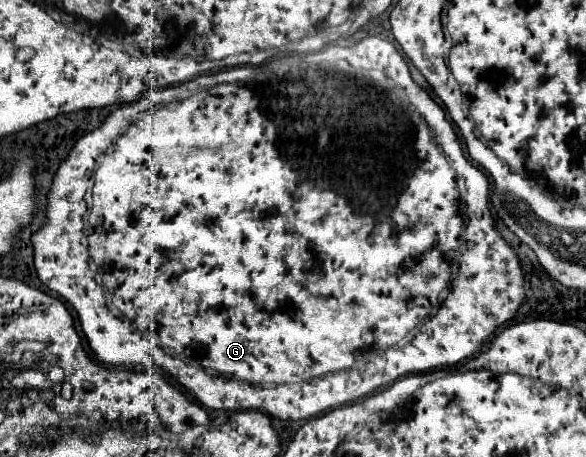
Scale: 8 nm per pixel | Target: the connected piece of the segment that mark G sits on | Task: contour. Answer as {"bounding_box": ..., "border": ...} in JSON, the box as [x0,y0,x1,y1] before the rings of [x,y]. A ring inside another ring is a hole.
{"bounding_box":[32,37,524,419],"border":[[[366,37],[366,39],[362,39],[362,40],[361,40],[361,41],[360,41],[360,42],[358,42],[358,43],[357,43],[357,44],[355,44],[355,45],[352,45],[352,46],[349,46],[349,47],[340,47],[340,46],[337,46],[337,45],[335,45],[335,43],[336,43],[336,42],[335,42],[335,41],[334,41],[334,42],[332,42],[332,43],[329,43],[329,44],[328,44],[328,45],[326,45],[326,47],[323,47],[323,48],[322,48],[322,50],[320,50],[320,51],[316,51],[316,53],[307,53],[307,54],[304,54],[304,55],[291,55],[291,54],[286,54],[286,55],[290,55],[290,57],[279,57],[279,56],[276,56],[276,57],[278,57],[278,59],[272,59],[272,61],[270,61],[270,63],[266,63],[266,65],[262,65],[262,67],[234,67],[234,68],[230,68],[230,69],[229,69],[229,70],[222,70],[222,71],[220,71],[220,72],[218,72],[218,73],[215,73],[215,74],[209,74],[209,75],[203,75],[203,76],[199,76],[199,77],[197,77],[197,78],[195,78],[195,79],[193,79],[193,80],[191,80],[191,81],[188,81],[188,82],[185,82],[185,83],[181,83],[181,84],[179,84],[179,86],[178,86],[178,85],[170,85],[170,86],[173,86],[173,87],[168,87],[168,88],[166,88],[166,89],[159,89],[159,88],[157,88],[157,89],[148,89],[148,90],[147,90],[147,91],[146,91],[146,93],[144,93],[144,94],[143,94],[143,95],[142,95],[142,99],[140,99],[140,101],[138,101],[138,103],[134,103],[134,105],[124,105],[124,107],[120,107],[120,109],[124,109],[124,113],[122,113],[122,111],[120,111],[120,109],[116,109],[116,111],[114,111],[114,115],[112,115],[112,113],[110,113],[110,117],[108,117],[108,119],[106,119],[106,121],[104,121],[104,123],[102,123],[102,127],[100,127],[100,129],[96,129],[96,131],[92,131],[92,133],[88,133],[88,135],[84,135],[84,137],[82,137],[82,139],[78,139],[78,141],[76,141],[76,145],[74,145],[74,147],[72,147],[72,151],[70,151],[70,155],[68,155],[68,159],[66,159],[66,161],[64,161],[64,163],[62,163],[62,165],[60,165],[60,169],[58,169],[58,171],[56,171],[56,177],[54,177],[54,183],[52,183],[52,189],[50,189],[50,193],[48,193],[48,221],[46,221],[46,225],[44,225],[44,227],[42,227],[42,229],[40,229],[40,231],[36,231],[36,233],[34,233],[34,235],[32,235],[32,243],[34,243],[34,267],[36,267],[36,273],[38,273],[38,277],[40,277],[40,281],[42,281],[42,283],[44,283],[44,285],[46,285],[46,287],[48,287],[48,289],[50,289],[50,291],[52,291],[52,293],[56,293],[56,295],[60,295],[60,297],[62,297],[62,299],[64,299],[64,301],[68,301],[68,303],[70,303],[70,305],[72,305],[72,307],[74,307],[74,309],[76,309],[76,313],[78,313],[78,319],[80,319],[80,325],[82,325],[82,331],[84,331],[84,335],[86,335],[86,337],[88,337],[88,345],[90,345],[90,343],[92,343],[92,351],[94,351],[94,353],[96,353],[96,357],[98,357],[98,361],[100,361],[100,363],[104,363],[104,365],[110,365],[110,367],[124,367],[124,369],[132,369],[132,367],[138,367],[138,366],[140,366],[140,367],[142,367],[142,368],[143,368],[143,369],[144,369],[144,370],[147,370],[147,371],[150,371],[150,372],[159,372],[159,371],[162,371],[162,373],[166,373],[166,375],[170,375],[170,377],[174,377],[174,379],[176,379],[176,381],[178,381],[178,383],[180,383],[180,385],[182,385],[182,387],[184,387],[184,389],[186,389],[186,391],[188,391],[188,393],[190,393],[190,395],[192,395],[192,397],[194,397],[194,399],[196,399],[196,401],[198,401],[198,403],[200,403],[200,405],[204,405],[204,407],[206,407],[206,409],[224,409],[224,411],[244,411],[244,409],[256,409],[256,411],[262,411],[262,409],[264,409],[264,411],[266,411],[266,413],[268,413],[268,415],[272,415],[272,417],[278,417],[278,419],[310,419],[310,417],[318,417],[318,415],[320,415],[320,413],[324,413],[324,411],[328,411],[328,409],[334,409],[334,407],[340,407],[340,405],[344,405],[344,403],[350,403],[350,401],[356,401],[356,399],[360,399],[360,397],[364,397],[364,395],[370,395],[370,393],[372,393],[372,391],[374,391],[374,389],[378,389],[378,387],[384,387],[384,385],[390,385],[390,383],[394,383],[394,381],[396,381],[396,379],[398,379],[398,377],[402,377],[402,375],[408,375],[408,373],[413,373],[413,374],[418,374],[418,373],[422,373],[422,371],[428,371],[428,369],[438,369],[438,367],[448,367],[448,365],[456,365],[456,363],[458,363],[458,362],[459,362],[459,361],[462,361],[462,360],[463,360],[463,359],[468,359],[468,357],[472,357],[472,355],[476,355],[476,353],[478,353],[478,351],[480,351],[480,347],[482,347],[482,345],[484,345],[484,341],[486,341],[486,339],[488,339],[488,337],[490,337],[490,335],[492,335],[492,333],[494,333],[494,331],[496,331],[496,327],[498,327],[498,325],[502,325],[502,323],[504,323],[504,321],[508,321],[508,319],[512,319],[512,318],[513,318],[513,317],[514,317],[514,316],[515,316],[515,314],[516,314],[516,311],[517,311],[517,310],[518,310],[518,308],[519,308],[519,307],[520,307],[520,305],[521,305],[521,303],[522,303],[522,299],[524,299],[524,289],[522,289],[522,283],[524,283],[524,277],[522,277],[522,269],[520,269],[520,261],[518,261],[518,255],[516,255],[516,253],[514,253],[514,251],[512,251],[512,247],[510,247],[510,245],[508,245],[508,243],[506,243],[506,241],[504,241],[504,239],[502,239],[502,237],[500,237],[500,235],[498,235],[498,231],[496,231],[496,229],[494,229],[494,219],[492,219],[492,213],[490,213],[490,207],[488,207],[488,199],[486,199],[486,197],[488,197],[488,187],[490,187],[490,183],[488,183],[488,177],[486,177],[486,175],[484,175],[484,173],[482,173],[482,171],[480,171],[480,169],[477,169],[477,168],[476,168],[476,167],[474,167],[474,166],[473,166],[473,165],[472,165],[472,163],[471,163],[471,162],[470,162],[470,161],[469,161],[469,160],[468,160],[468,158],[466,158],[466,157],[464,157],[464,155],[462,155],[462,149],[460,149],[460,143],[458,143],[458,139],[456,139],[456,135],[454,135],[454,129],[452,129],[452,125],[450,125],[450,123],[448,123],[448,121],[446,121],[446,119],[444,119],[444,111],[442,111],[442,109],[440,109],[440,107],[438,107],[438,105],[436,105],[436,103],[434,103],[434,101],[432,101],[432,99],[430,99],[430,97],[428,97],[428,93],[426,93],[426,91],[424,91],[424,89],[420,89],[420,87],[418,87],[418,85],[416,85],[416,83],[414,83],[414,81],[412,81],[412,77],[410,77],[410,71],[408,71],[408,65],[406,65],[406,61],[404,61],[404,59],[402,59],[402,57],[400,57],[400,53],[398,53],[398,51],[396,51],[396,47],[394,47],[394,45],[392,45],[392,43],[388,43],[388,41],[384,41],[384,39],[378,39],[378,37]],[[394,81],[396,81],[396,83],[398,83],[398,85],[400,85],[400,87],[402,87],[402,89],[404,89],[404,91],[406,91],[406,97],[408,97],[408,99],[410,99],[410,103],[412,103],[412,105],[414,105],[414,107],[416,107],[416,109],[418,109],[418,113],[422,113],[422,115],[418,115],[418,113],[416,113],[416,109],[414,109],[414,107],[412,107],[412,105],[410,105],[410,103],[408,103],[408,101],[406,101],[406,99],[404,99],[404,93],[402,93],[402,91],[400,91],[400,89],[398,89],[398,87],[396,87],[396,85],[394,85]],[[92,201],[94,201],[94,209],[104,209],[104,223],[100,223],[100,225],[96,225],[96,227],[94,227],[94,233],[92,233],[92,243],[94,243],[94,245],[96,245],[96,247],[102,247],[102,249],[104,249],[104,251],[94,251],[94,253],[98,253],[98,255],[96,255],[96,257],[94,257],[94,261],[96,261],[96,263],[98,263],[98,271],[100,271],[100,273],[102,273],[102,281],[104,281],[104,287],[106,287],[106,289],[108,289],[108,293],[110,293],[110,297],[112,297],[112,305],[110,305],[110,307],[108,307],[108,299],[106,299],[106,291],[104,291],[104,289],[102,289],[102,287],[100,287],[100,285],[98,285],[98,283],[96,283],[96,281],[94,281],[94,275],[92,275],[92,271],[90,271],[90,267],[88,267],[88,259],[90,259],[90,255],[88,255],[88,247],[86,247],[86,245],[84,245],[84,243],[82,243],[82,237],[84,237],[84,232],[85,232],[85,237],[88,237],[88,217],[90,217],[90,211],[92,211]],[[398,223],[402,223],[402,279],[400,279],[400,261],[398,261],[398,259],[396,259],[396,257],[398,257],[398,247],[400,247],[400,233],[398,233],[398,227],[400,227],[400,225],[398,225]],[[455,268],[458,268],[458,276],[457,276],[457,277],[456,277],[456,279],[454,279],[454,285],[452,285],[452,287],[450,287],[450,285],[451,285],[451,282],[452,282],[452,280],[453,280],[453,278],[454,278],[454,276],[453,276],[453,273],[454,273],[454,272],[455,272]],[[449,287],[450,287],[450,293],[448,293],[448,297],[446,297],[446,299],[444,299],[444,303],[442,303],[442,305],[440,305],[440,293],[442,293],[442,291],[446,291],[446,289],[449,289]],[[330,351],[332,351],[332,353],[334,353],[334,357],[332,357],[332,359],[334,359],[334,361],[330,361],[330,363],[328,363],[328,359],[330,359],[330,357],[328,357],[328,353],[330,353]]]}

